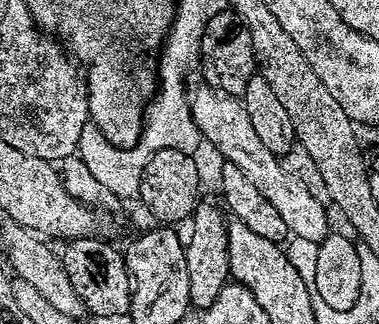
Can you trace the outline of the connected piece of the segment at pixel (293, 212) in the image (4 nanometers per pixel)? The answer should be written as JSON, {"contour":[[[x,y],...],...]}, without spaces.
{"contour":[[[202,82],[189,93],[191,114],[196,120],[202,135],[212,136],[223,148],[232,148],[244,156],[246,167],[259,183],[260,188],[279,207],[279,212],[286,221],[288,229],[294,235],[304,236],[310,240],[322,240],[328,235],[327,208],[315,197],[315,192],[303,180],[298,180],[285,165],[280,157],[261,142],[257,130],[253,128],[253,122],[247,113],[247,105],[237,96],[232,96],[226,91],[220,90],[210,83]]]}

